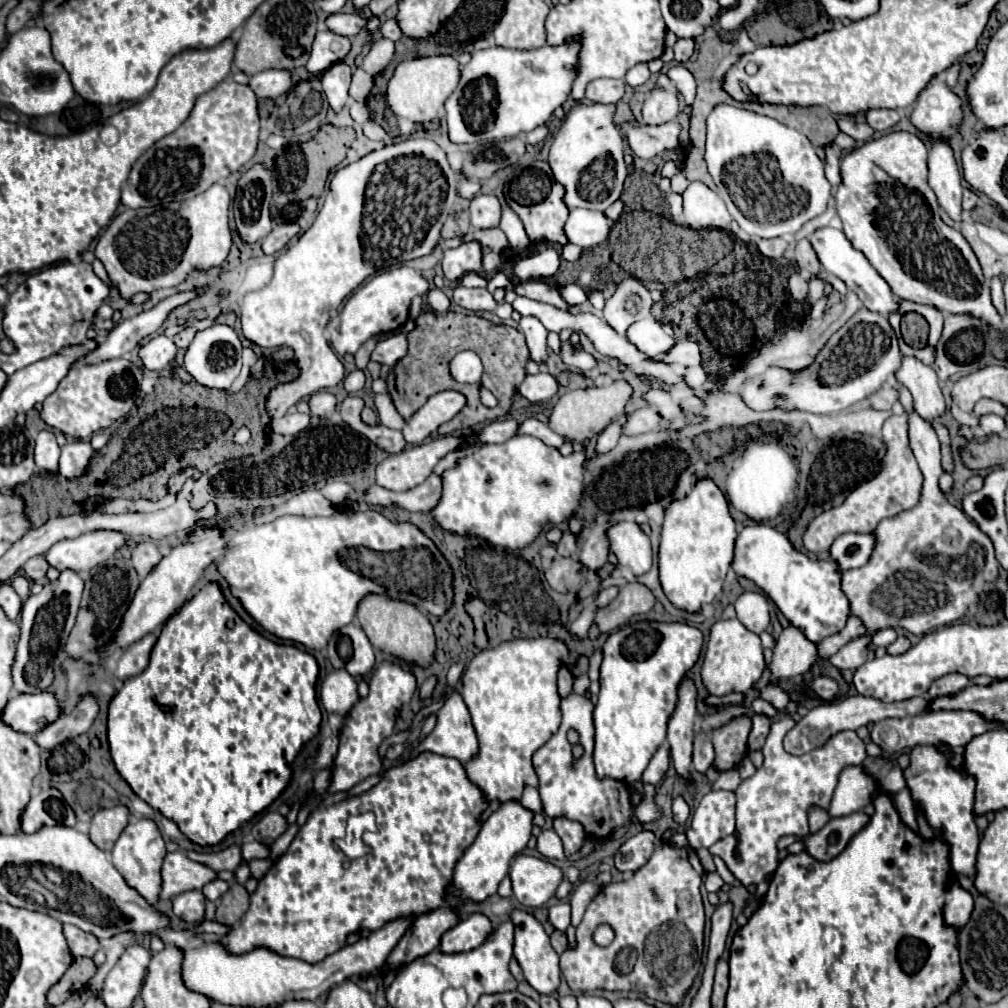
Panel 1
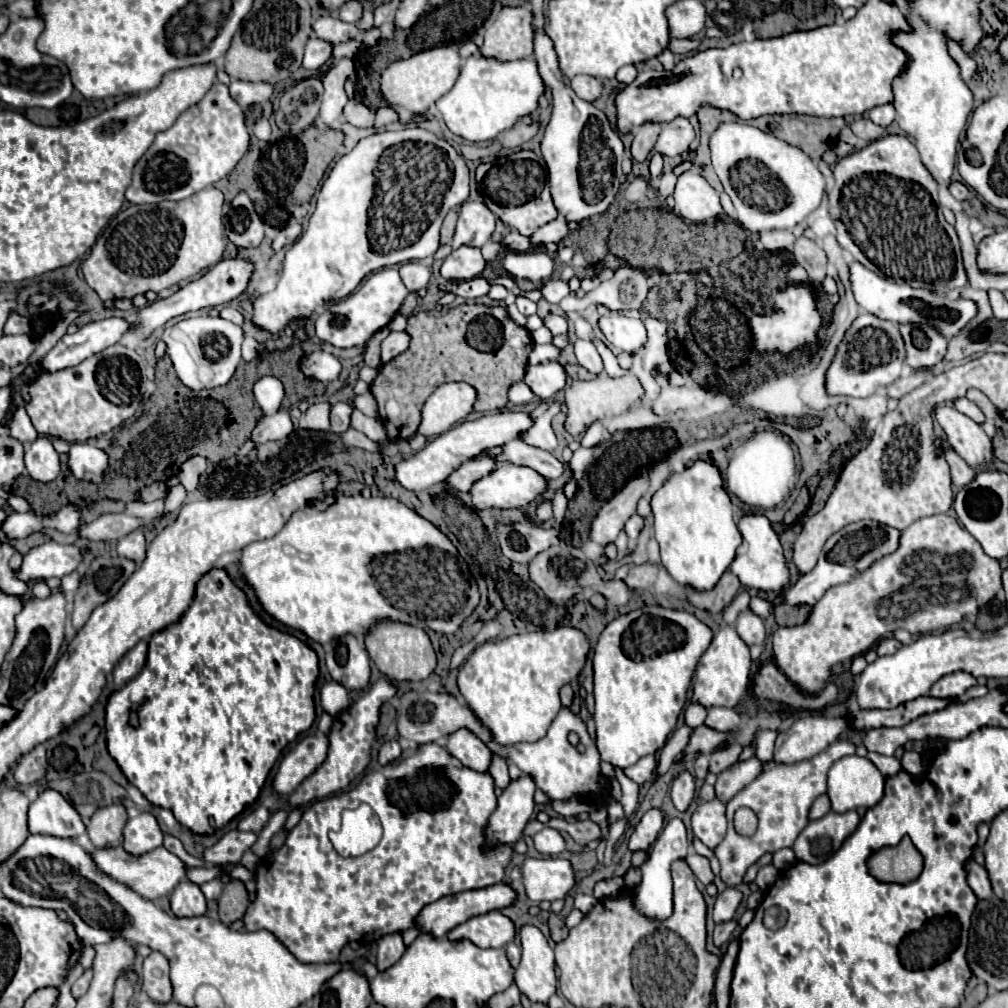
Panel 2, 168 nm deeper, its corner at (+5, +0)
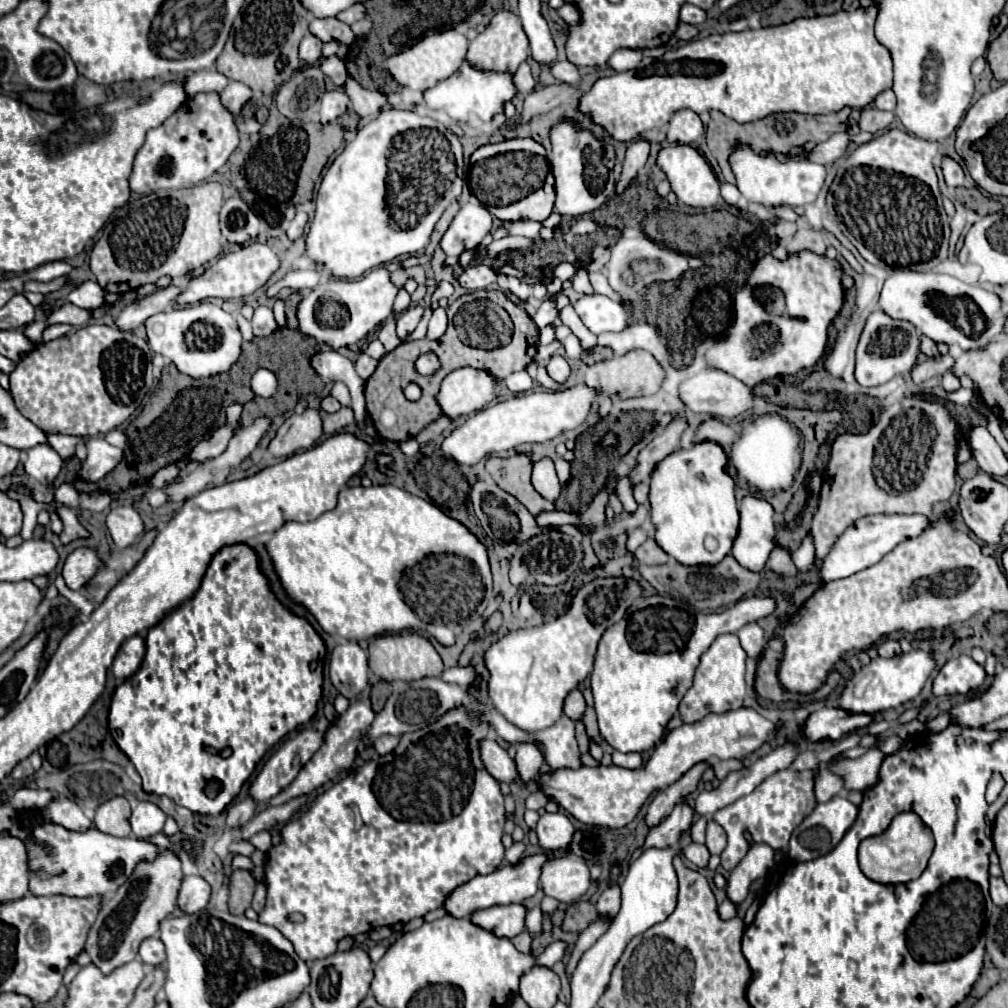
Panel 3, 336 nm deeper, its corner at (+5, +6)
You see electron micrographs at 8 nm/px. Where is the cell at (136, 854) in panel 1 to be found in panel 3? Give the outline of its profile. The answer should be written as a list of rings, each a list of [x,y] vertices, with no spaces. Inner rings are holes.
[[[140,802],[130,816],[132,834],[138,838],[152,838],[162,832],[166,814],[152,802]]]

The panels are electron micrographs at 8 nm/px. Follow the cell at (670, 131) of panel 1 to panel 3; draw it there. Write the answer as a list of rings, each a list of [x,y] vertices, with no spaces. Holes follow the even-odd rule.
[[[678,110],[668,124],[666,140],[668,144],[692,144],[702,134],[704,134],[704,126],[698,114],[692,110]]]

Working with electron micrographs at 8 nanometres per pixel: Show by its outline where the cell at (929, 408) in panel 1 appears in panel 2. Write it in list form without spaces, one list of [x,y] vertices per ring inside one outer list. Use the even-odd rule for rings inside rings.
[[[952,406],[936,408],[936,420],[944,428],[950,446],[974,468],[984,470],[994,460],[990,438],[982,426]]]

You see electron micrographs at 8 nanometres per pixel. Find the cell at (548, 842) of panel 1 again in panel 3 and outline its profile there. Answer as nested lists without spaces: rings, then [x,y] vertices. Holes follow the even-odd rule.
[[[546,812],[538,820],[536,834],[538,834],[538,844],[544,850],[558,850],[558,848],[566,848],[570,844],[572,836],[574,836],[574,826],[564,814]]]

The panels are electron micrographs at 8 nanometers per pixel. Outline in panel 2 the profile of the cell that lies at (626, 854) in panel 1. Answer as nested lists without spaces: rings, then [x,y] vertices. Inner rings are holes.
[[[658,808],[648,810],[642,820],[638,822],[638,826],[634,828],[634,834],[630,836],[630,850],[648,850],[652,846],[652,842],[658,838],[658,832],[664,826],[664,812]]]

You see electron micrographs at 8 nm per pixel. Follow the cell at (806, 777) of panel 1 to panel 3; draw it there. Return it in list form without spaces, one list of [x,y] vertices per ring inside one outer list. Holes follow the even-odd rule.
[[[804,750],[790,768],[780,770],[778,774],[772,774],[766,778],[752,794],[738,798],[738,802],[732,802],[730,806],[718,810],[712,818],[726,830],[728,834],[728,844],[724,848],[722,856],[722,868],[726,872],[732,872],[738,862],[746,856],[750,850],[750,842],[744,838],[744,830],[748,828],[752,834],[752,840],[756,844],[768,844],[770,848],[776,850],[786,850],[788,840],[794,832],[794,828],[808,816],[812,814],[816,806],[816,796],[814,796],[814,780],[818,774],[818,756],[814,750]]]

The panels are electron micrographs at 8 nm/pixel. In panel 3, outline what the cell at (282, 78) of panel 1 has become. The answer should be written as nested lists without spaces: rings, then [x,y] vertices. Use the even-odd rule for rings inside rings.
[[[228,82],[228,86],[222,90],[220,94],[222,104],[232,112],[232,114],[240,114],[242,106],[252,98],[252,90],[244,84],[244,82]]]

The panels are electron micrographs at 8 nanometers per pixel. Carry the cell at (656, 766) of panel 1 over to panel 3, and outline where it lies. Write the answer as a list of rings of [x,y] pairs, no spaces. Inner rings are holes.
[[[614,752],[612,760],[616,766],[620,768],[628,768],[628,770],[638,770],[642,768],[642,756],[640,754],[622,754],[622,752]]]

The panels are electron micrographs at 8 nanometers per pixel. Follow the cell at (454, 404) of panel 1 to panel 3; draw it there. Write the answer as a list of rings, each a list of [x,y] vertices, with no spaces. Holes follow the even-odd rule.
[[[458,368],[442,380],[436,402],[442,416],[454,420],[482,410],[494,400],[494,392],[496,380],[488,372],[476,368]]]

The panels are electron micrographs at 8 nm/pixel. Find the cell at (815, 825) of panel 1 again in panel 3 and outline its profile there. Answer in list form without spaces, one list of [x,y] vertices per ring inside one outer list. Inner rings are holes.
[[[820,768],[820,772],[816,774],[816,800],[818,802],[828,802],[832,796],[840,794],[844,788],[842,788],[842,778],[828,772],[826,768]]]

